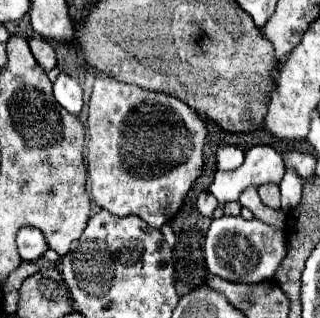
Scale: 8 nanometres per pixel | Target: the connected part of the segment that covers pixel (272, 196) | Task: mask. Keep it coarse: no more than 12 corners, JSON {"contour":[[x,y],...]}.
{"contour":[[261,185],[259,197],[265,205],[279,209],[279,185]]}

